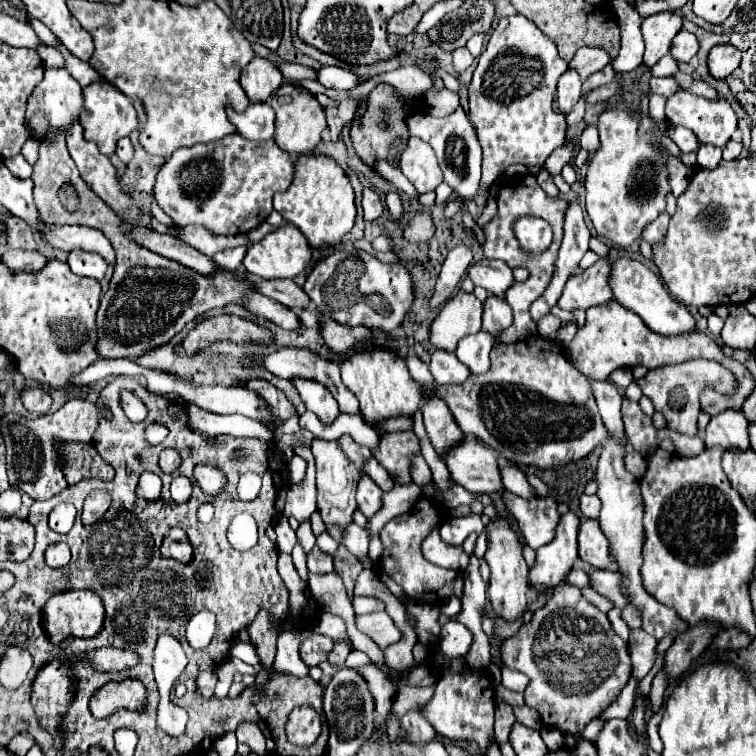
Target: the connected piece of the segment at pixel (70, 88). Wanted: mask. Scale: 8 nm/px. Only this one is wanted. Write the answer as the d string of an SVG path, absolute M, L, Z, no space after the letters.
M47 68L43 82L35 88L35 92L27 100L27 118L25 118L27 132L37 142L51 140L57 132L67 132L69 126L75 122L75 118L79 118L81 110L83 110L83 98L79 82L63 68L61 70Z

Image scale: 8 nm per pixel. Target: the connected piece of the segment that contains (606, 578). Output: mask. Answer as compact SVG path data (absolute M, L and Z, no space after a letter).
M589 568L589 576L593 580L593 588L609 598L617 608L625 608L629 598L623 594L623 576L617 570L593 570Z

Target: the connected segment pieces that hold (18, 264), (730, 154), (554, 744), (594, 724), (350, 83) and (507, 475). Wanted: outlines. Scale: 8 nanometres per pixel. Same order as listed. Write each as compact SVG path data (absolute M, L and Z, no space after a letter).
M9 250L9 254L3 254L3 264L11 266L11 270L27 270L27 272L39 272L49 262L47 256L35 250Z
M729 140L721 150L723 150L723 160L735 160L735 158L739 158L739 154L741 154L741 144L739 142L733 142L733 140Z
M547 726L541 728L541 738L549 750L557 750L557 748L565 746L565 734L555 730L555 728L547 728Z
M591 720L585 728L583 728L583 732L581 734L573 734L575 738L587 738L587 740L591 740L593 742L593 738L595 738L595 734L599 732L599 726L603 726L603 722L599 722L599 720Z
M321 66L317 70L317 82L325 88L331 88L331 90L351 90L357 84L357 76L349 70L343 70L343 68Z
M499 458L499 468L501 468L501 478L503 478L505 490L509 490L511 494L517 494L521 498L533 498L537 494L535 488L527 482L525 474L517 466L513 466L505 458Z

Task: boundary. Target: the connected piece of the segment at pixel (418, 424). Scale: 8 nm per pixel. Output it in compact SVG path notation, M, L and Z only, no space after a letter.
M420 410L415 412L413 419L413 431L420 439L421 452L432 471L433 480L439 488L447 490L447 488L452 486L451 474L445 463L438 457L431 445L423 424L423 417Z

